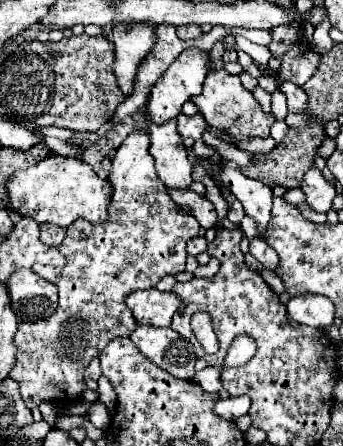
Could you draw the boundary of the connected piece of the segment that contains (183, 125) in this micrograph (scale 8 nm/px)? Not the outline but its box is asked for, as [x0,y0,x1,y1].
[177,113,209,139]

